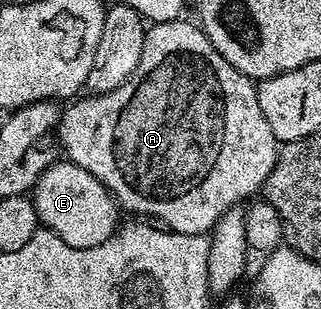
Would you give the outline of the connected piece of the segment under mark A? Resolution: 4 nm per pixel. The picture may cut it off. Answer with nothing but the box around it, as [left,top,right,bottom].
[57,18,277,236]

